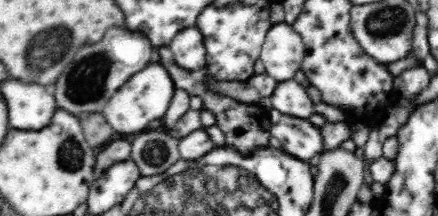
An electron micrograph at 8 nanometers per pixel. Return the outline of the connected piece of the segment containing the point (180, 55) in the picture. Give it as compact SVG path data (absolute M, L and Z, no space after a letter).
M196 26L180 30L169 45L178 65L192 72L205 70L207 51L204 36Z

